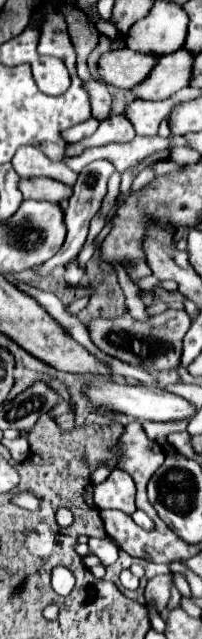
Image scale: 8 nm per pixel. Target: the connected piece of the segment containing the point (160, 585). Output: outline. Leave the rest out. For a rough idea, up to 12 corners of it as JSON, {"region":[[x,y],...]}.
{"region":[[171,574],[147,582],[147,600],[155,598],[157,610],[167,608]]}

